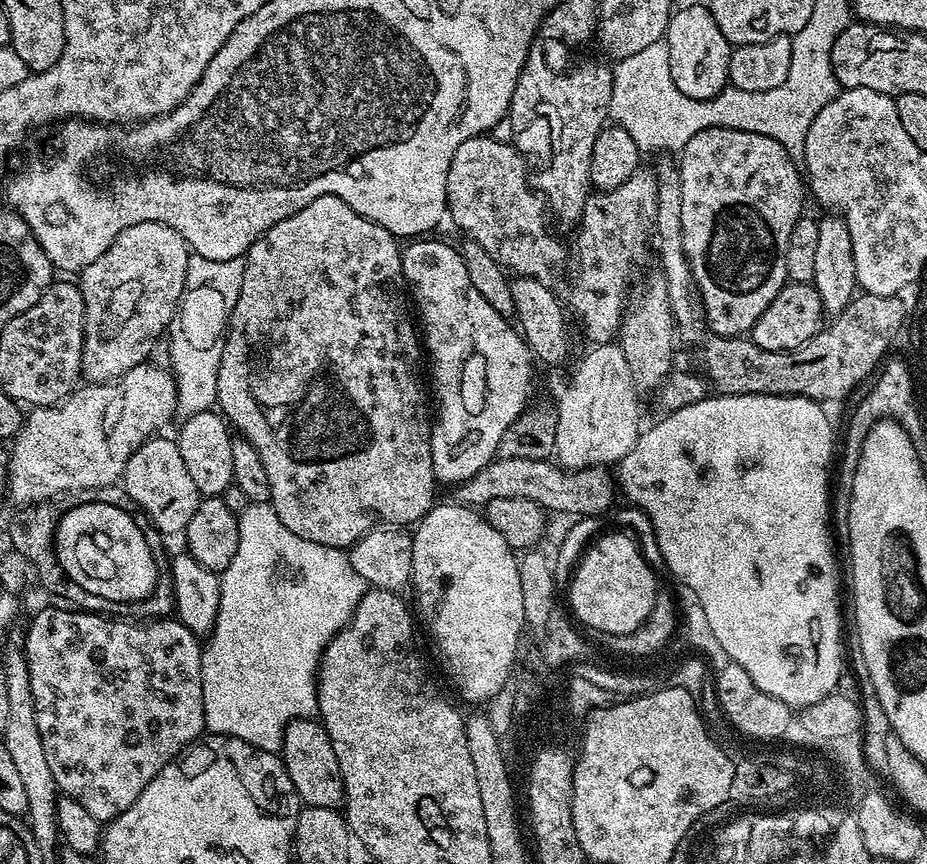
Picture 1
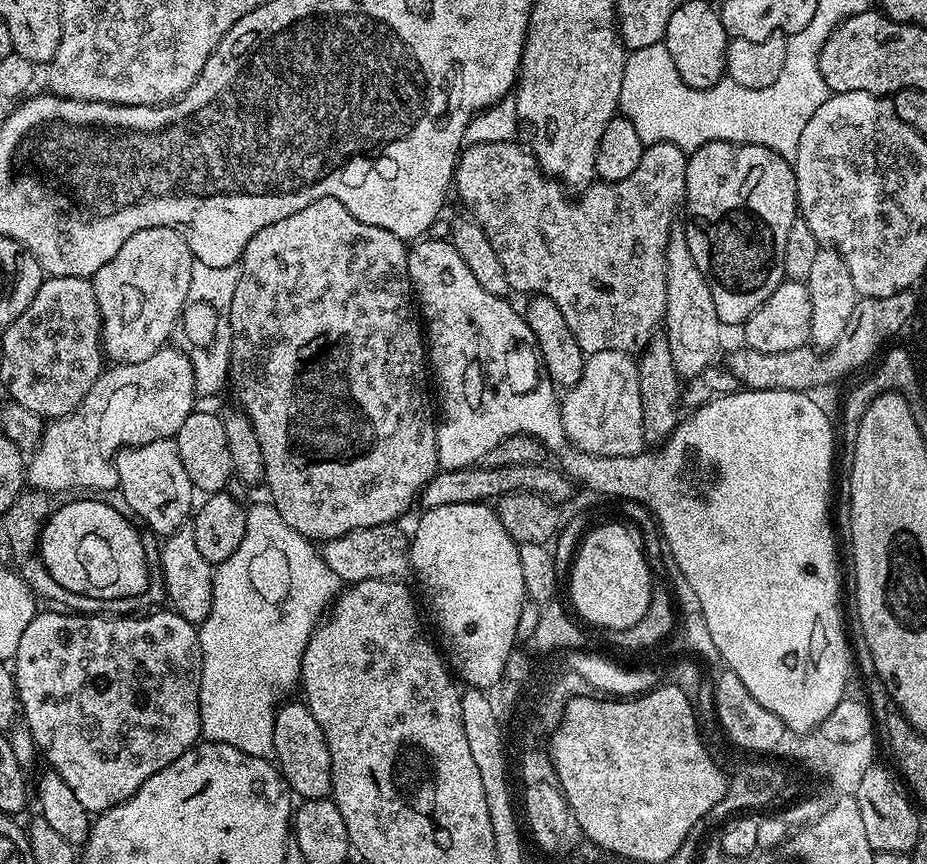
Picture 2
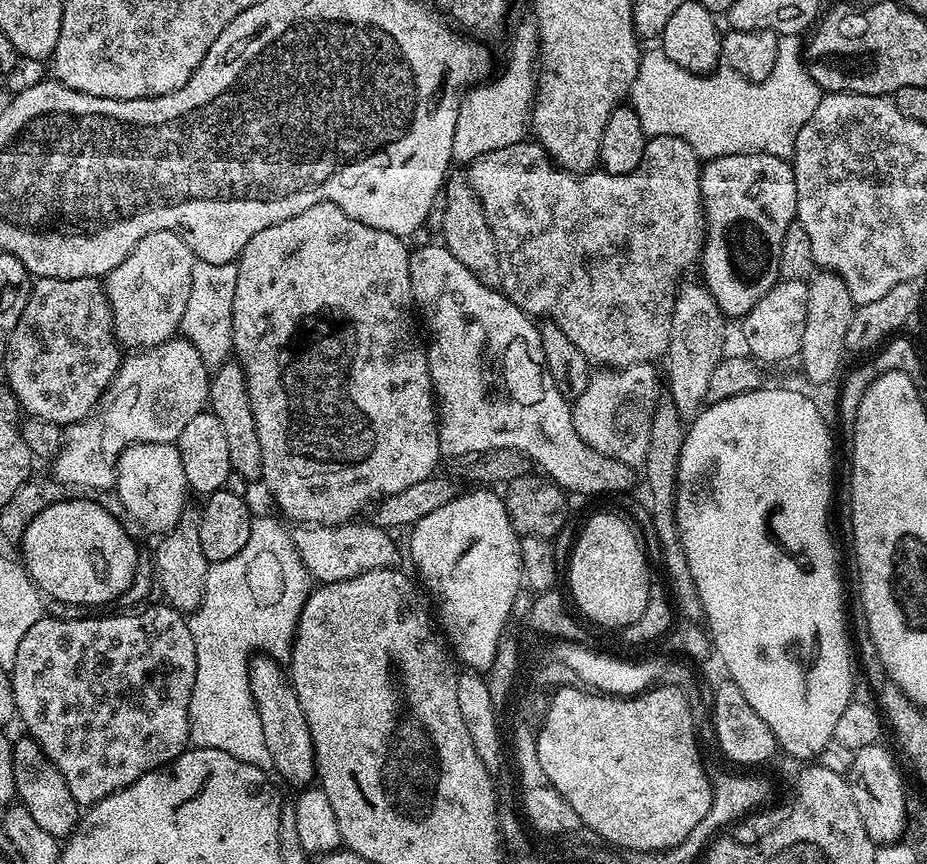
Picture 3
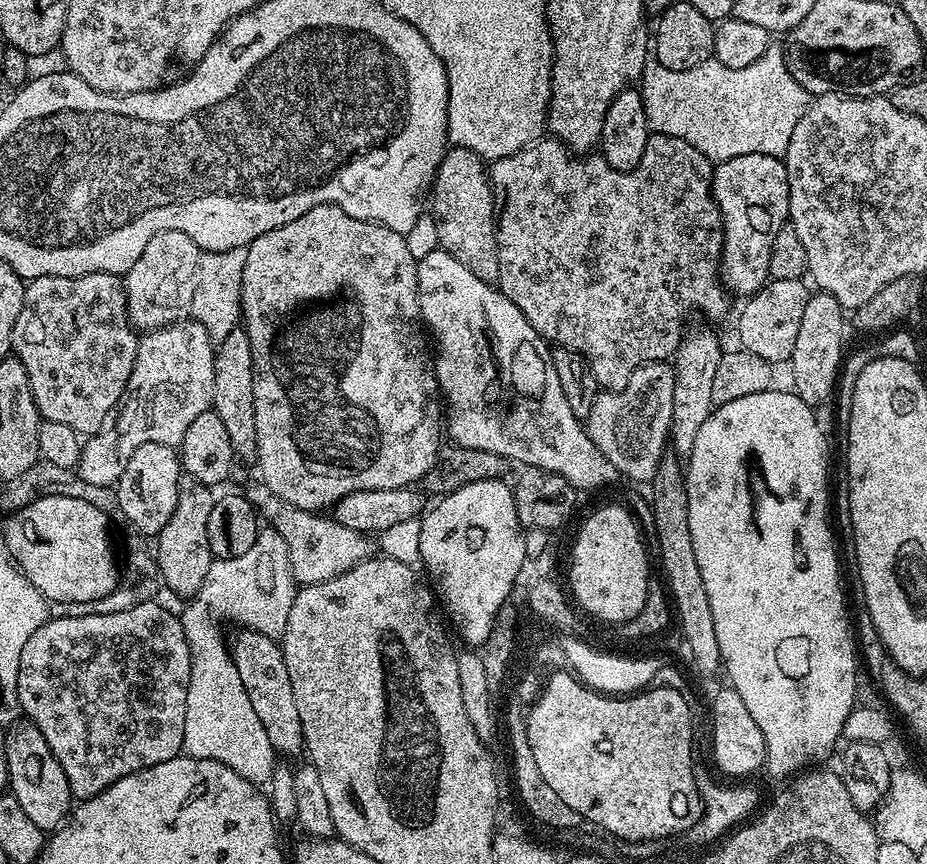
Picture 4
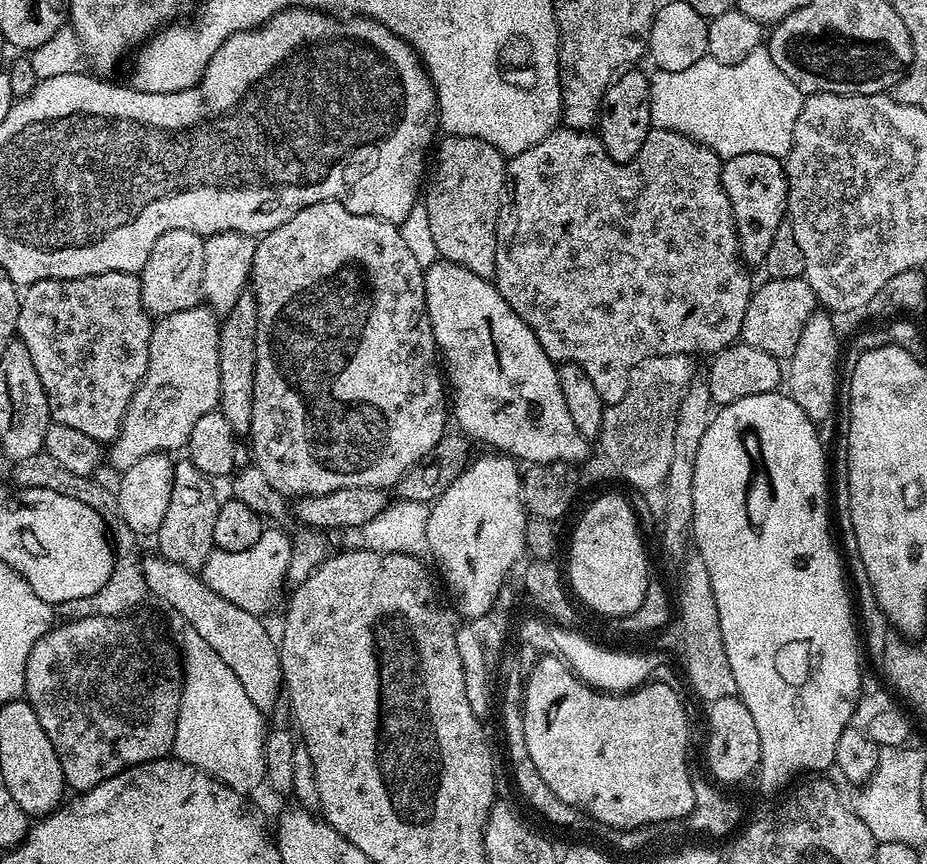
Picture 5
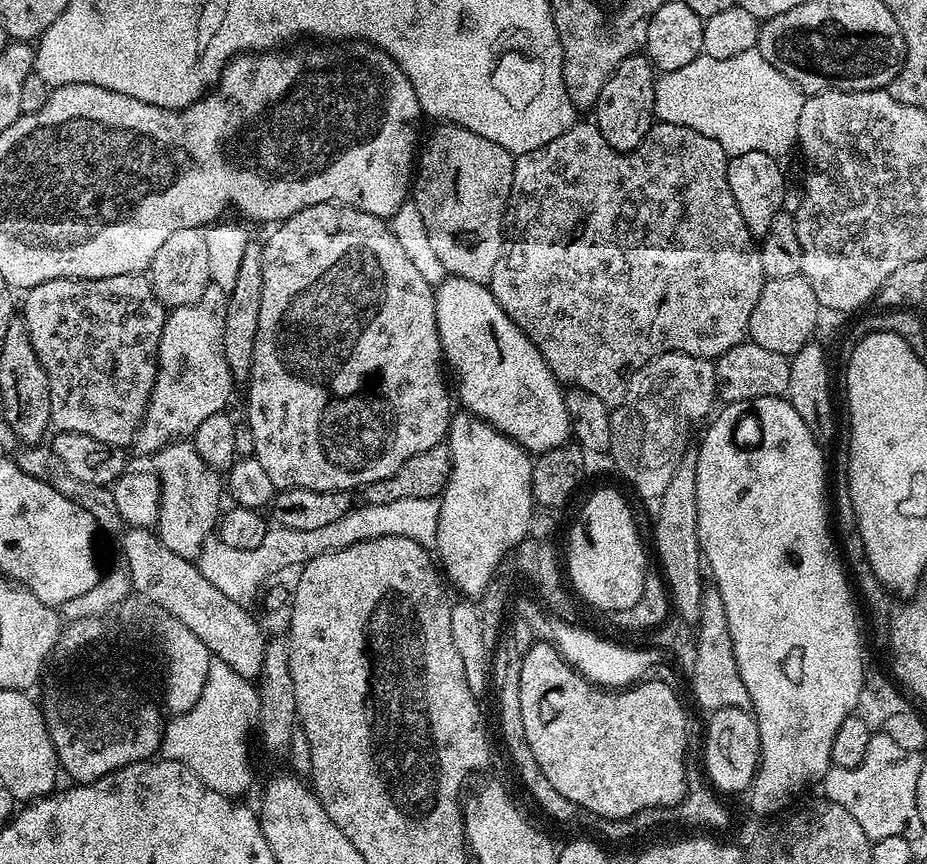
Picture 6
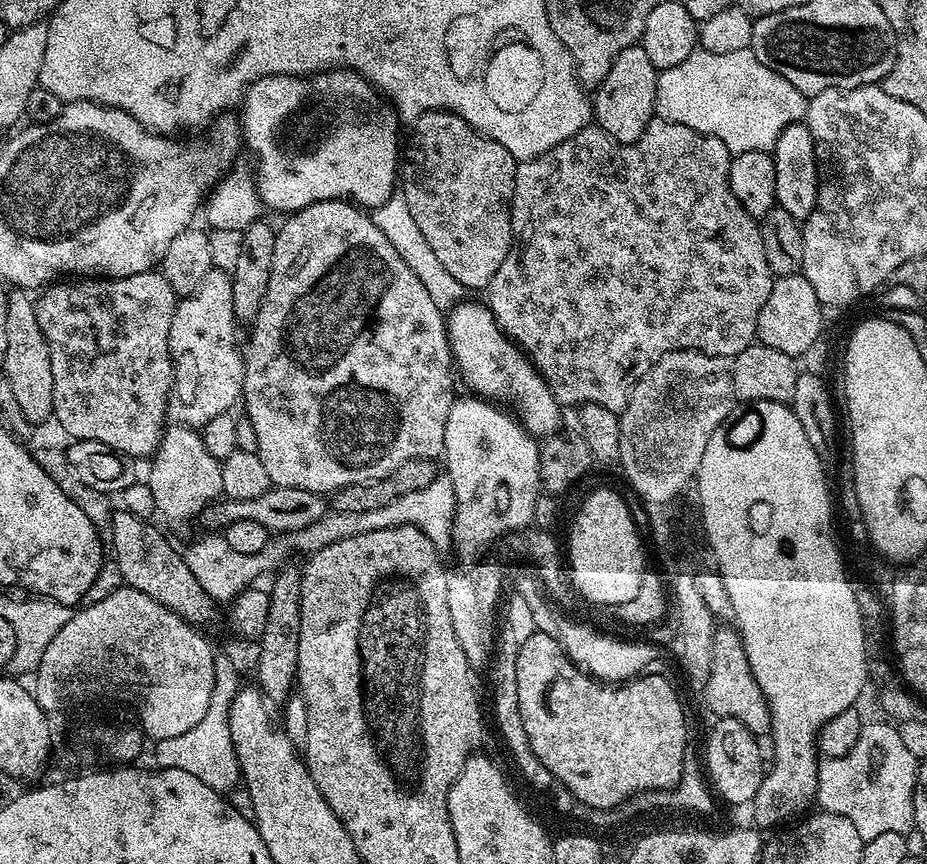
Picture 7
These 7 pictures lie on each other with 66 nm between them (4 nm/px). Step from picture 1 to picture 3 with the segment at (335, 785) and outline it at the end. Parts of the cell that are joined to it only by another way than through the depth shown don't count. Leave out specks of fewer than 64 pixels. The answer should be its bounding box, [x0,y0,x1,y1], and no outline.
[248,654,318,786]

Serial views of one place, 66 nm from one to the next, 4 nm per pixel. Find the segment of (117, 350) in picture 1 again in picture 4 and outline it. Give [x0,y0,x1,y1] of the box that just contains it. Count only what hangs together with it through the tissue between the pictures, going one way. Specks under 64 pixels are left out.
[123,232,202,330]

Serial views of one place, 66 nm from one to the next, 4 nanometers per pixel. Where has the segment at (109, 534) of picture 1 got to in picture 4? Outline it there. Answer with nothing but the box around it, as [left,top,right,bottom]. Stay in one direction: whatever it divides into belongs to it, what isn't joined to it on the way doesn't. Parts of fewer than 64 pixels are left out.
[4,494,118,602]

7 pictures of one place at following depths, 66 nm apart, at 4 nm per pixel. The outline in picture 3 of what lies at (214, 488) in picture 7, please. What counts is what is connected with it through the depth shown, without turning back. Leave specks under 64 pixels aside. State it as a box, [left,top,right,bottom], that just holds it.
[154,506,210,614]

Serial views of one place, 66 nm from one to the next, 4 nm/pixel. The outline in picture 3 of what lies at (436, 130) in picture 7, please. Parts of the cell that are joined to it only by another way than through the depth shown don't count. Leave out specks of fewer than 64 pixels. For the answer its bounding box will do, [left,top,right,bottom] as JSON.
[441,175,500,289]

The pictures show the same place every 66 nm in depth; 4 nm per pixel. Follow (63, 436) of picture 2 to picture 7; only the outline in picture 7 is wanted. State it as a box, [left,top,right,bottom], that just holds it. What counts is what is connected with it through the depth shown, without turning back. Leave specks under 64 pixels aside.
[168,266,244,430]

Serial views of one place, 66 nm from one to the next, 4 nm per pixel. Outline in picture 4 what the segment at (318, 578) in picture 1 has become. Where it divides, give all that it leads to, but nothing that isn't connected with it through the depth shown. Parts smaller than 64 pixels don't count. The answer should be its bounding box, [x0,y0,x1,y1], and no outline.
[179,530,298,786]

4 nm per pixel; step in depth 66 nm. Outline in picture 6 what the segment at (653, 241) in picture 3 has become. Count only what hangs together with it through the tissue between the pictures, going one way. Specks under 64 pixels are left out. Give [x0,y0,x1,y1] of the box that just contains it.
[490,122,766,410]

